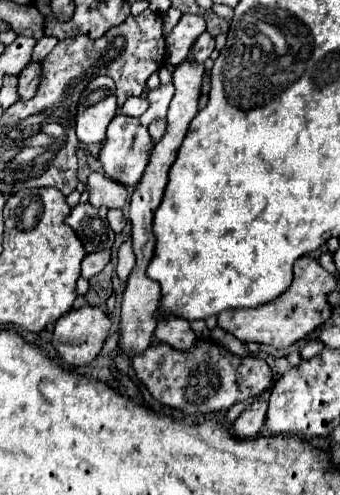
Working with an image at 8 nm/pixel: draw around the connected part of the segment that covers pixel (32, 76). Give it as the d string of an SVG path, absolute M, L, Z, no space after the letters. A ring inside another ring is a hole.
M31 62L21 74L19 74L19 84L17 84L17 94L19 100L29 100L37 92L37 82L41 76L41 64Z

